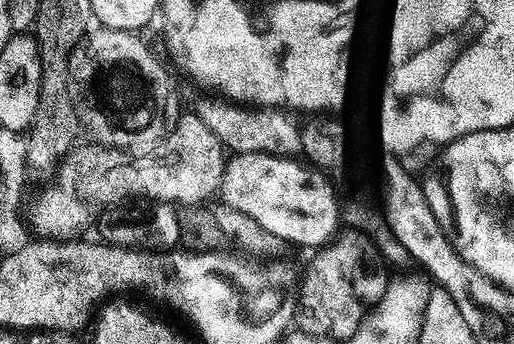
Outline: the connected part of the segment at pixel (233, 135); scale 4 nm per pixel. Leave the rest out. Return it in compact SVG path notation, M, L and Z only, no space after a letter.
M204 98L200 105L194 108L197 116L210 126L214 138L224 145L229 153L261 152L271 156L295 157L300 152L302 138L301 125L291 120L287 111L278 108L262 108L259 106L245 106L229 102L223 98Z

